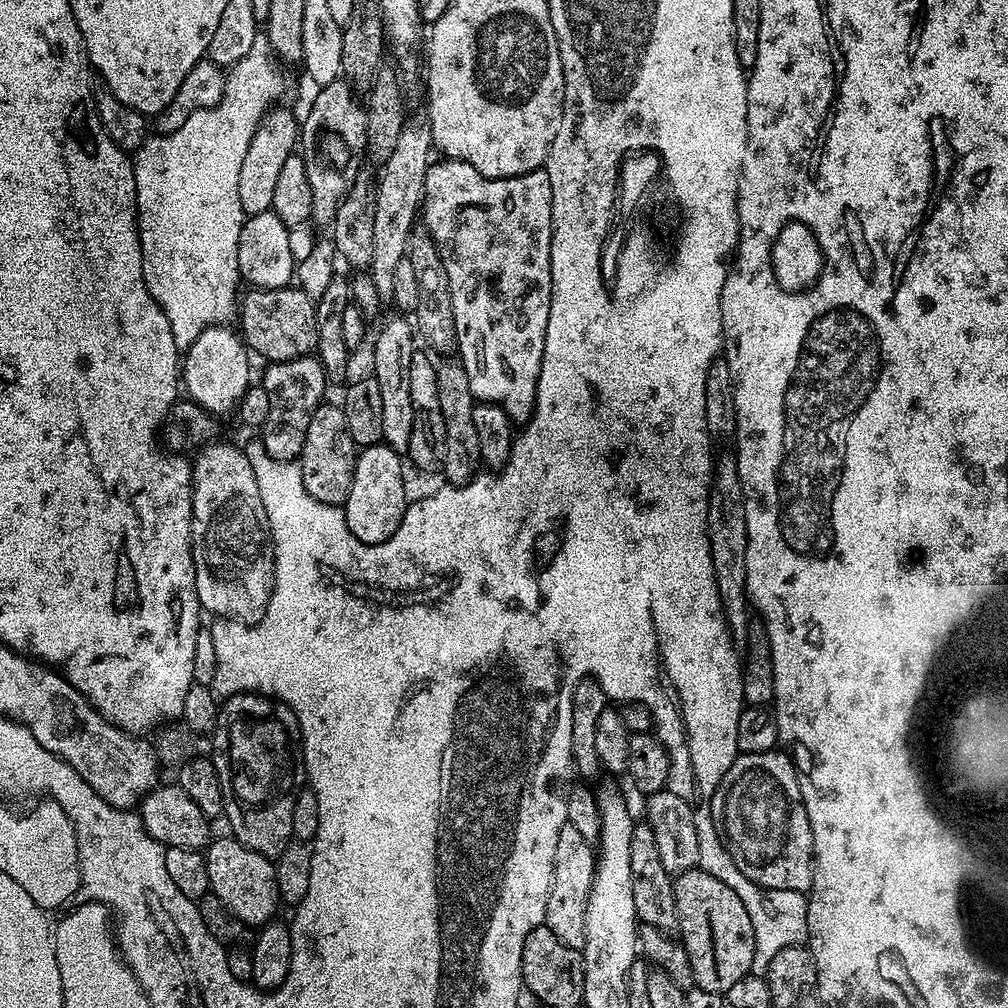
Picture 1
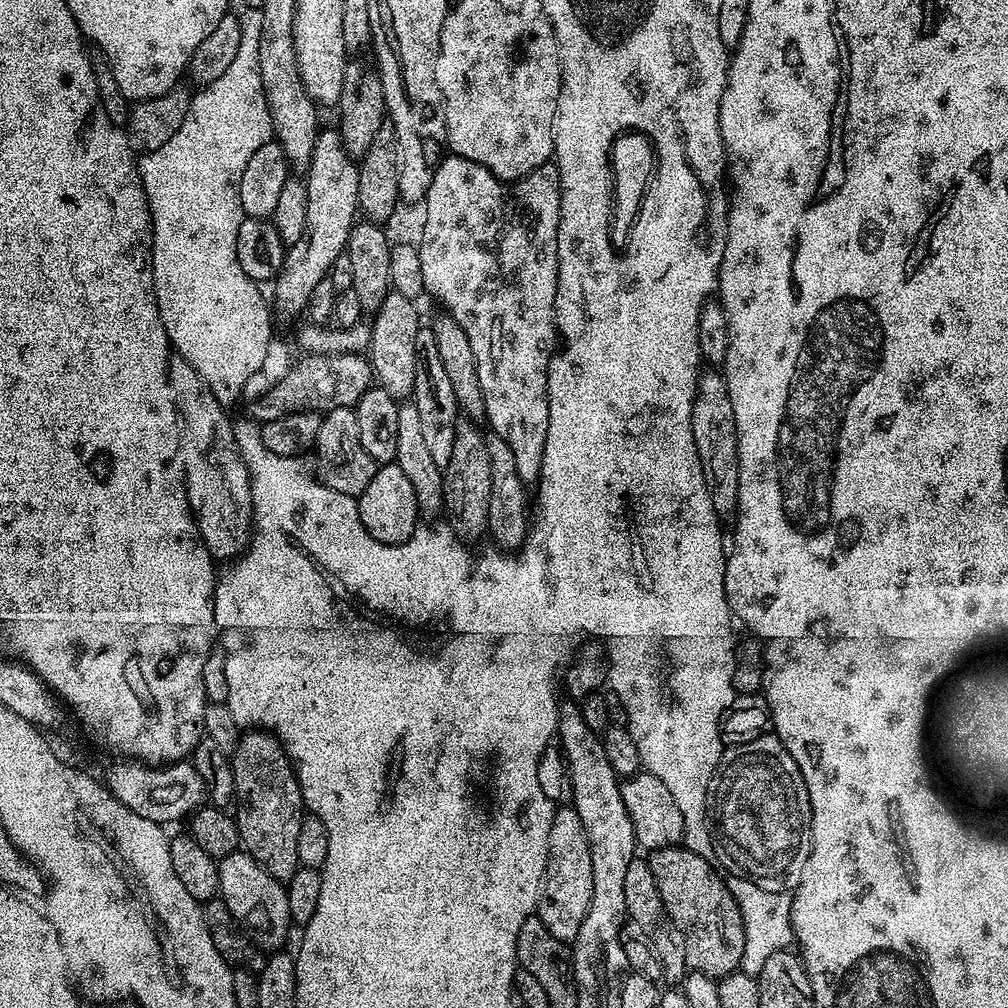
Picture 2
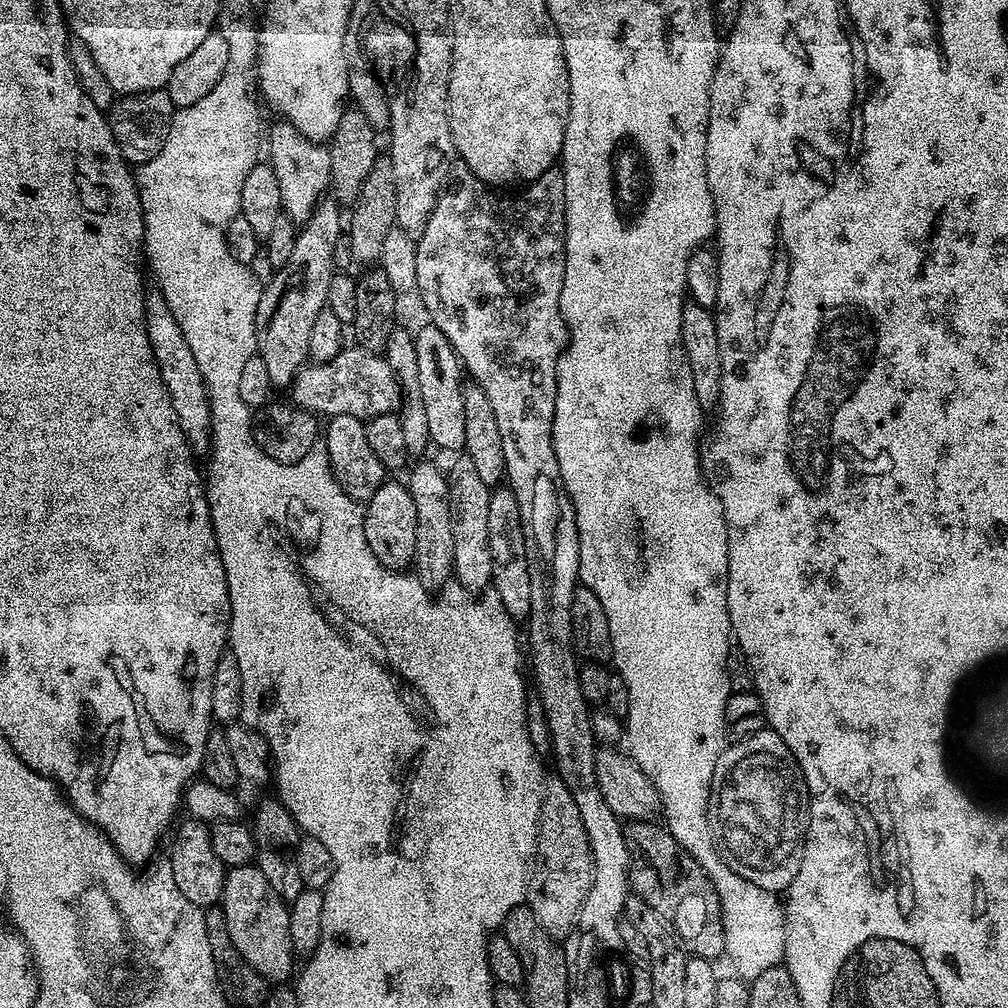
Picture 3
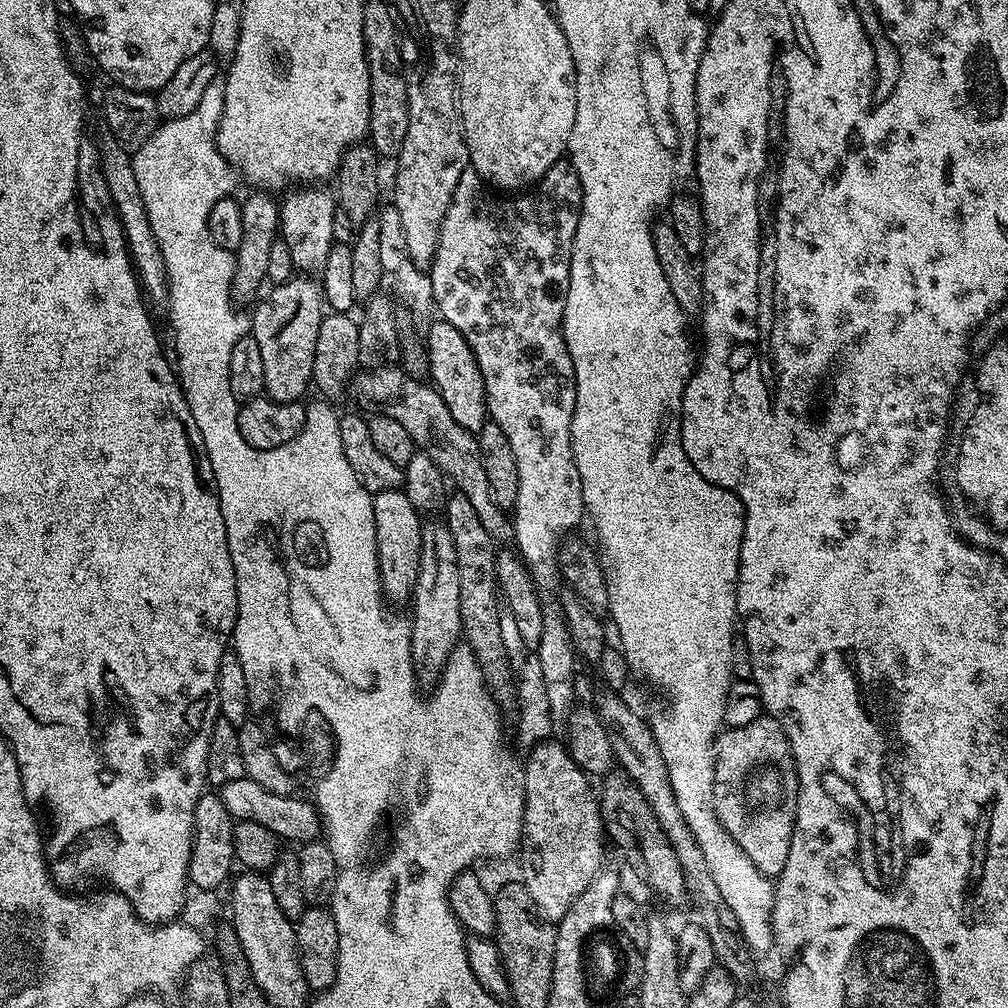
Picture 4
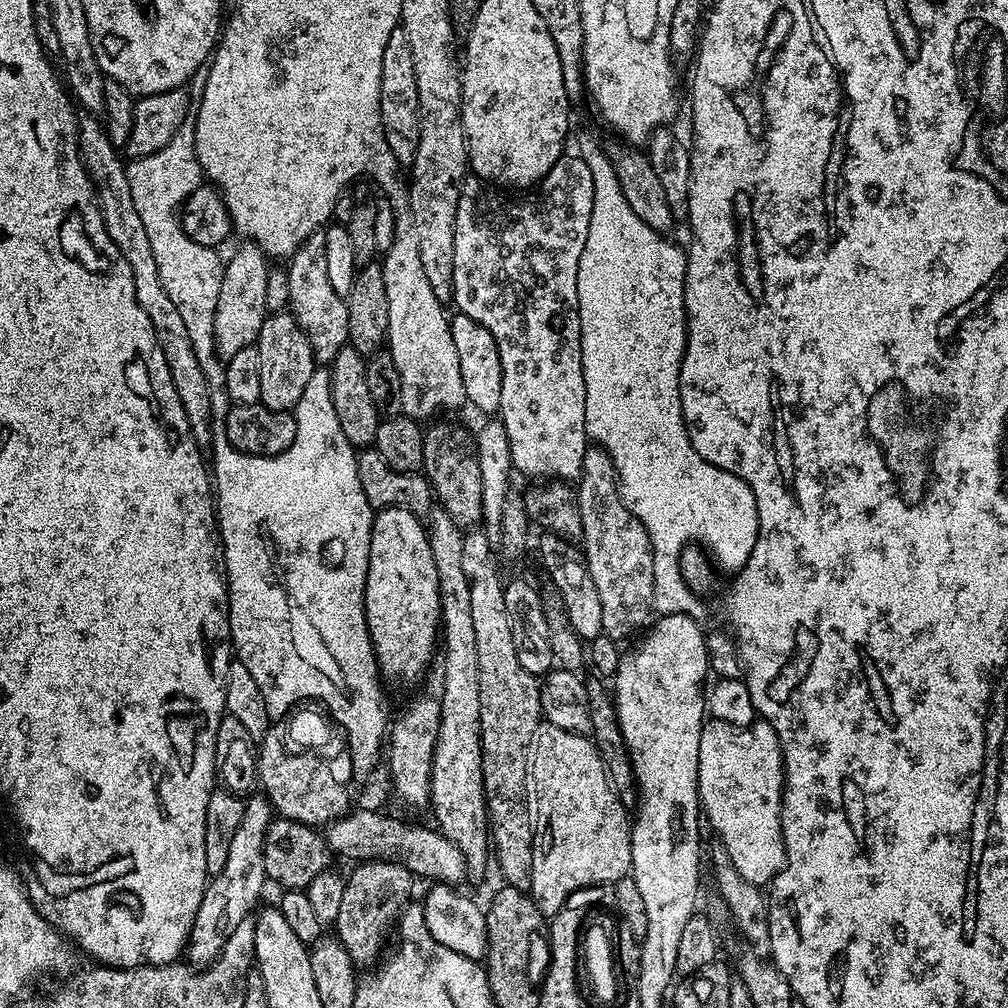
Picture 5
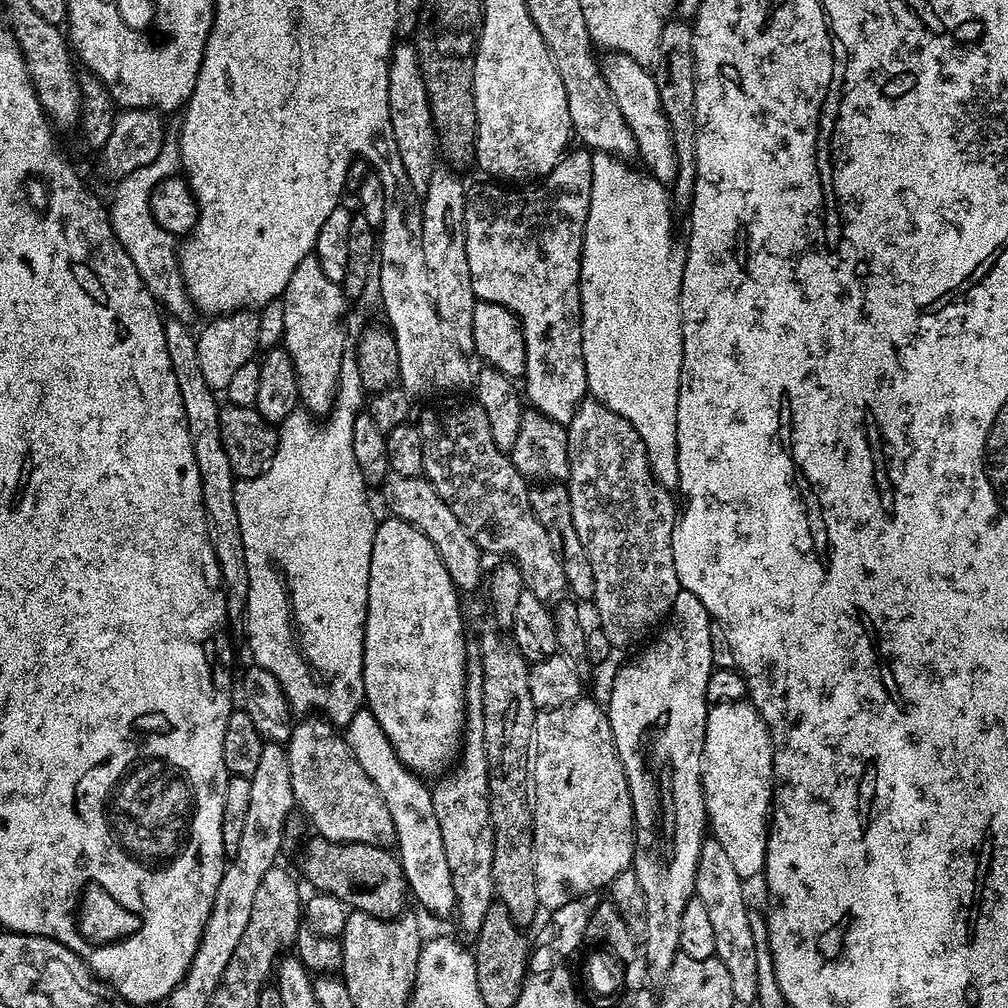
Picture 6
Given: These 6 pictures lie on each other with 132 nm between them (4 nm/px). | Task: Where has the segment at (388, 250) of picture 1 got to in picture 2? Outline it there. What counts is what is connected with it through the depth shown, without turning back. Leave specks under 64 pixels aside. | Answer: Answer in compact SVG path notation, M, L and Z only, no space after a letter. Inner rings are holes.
M390 290L380 309L371 317L372 375L375 383L386 386L388 393L398 402L411 397L416 386L416 339L422 327L420 312L416 307L417 301Z

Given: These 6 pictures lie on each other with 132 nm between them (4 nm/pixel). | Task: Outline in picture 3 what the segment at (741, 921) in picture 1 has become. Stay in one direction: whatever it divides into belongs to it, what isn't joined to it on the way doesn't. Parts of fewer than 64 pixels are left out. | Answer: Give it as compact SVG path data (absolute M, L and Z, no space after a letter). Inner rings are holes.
M638 820L623 825L631 891L641 896L670 925L691 955L719 961L724 956L724 924L720 921L720 899L712 879L663 823L652 823Z

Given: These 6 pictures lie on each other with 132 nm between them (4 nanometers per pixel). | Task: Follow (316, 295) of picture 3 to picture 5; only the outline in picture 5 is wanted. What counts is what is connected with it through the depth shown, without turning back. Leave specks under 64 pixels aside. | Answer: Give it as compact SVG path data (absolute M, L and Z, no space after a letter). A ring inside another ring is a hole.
M288 310L265 315L262 330L254 346L260 355L262 377L260 403L270 410L292 412L302 398L302 390L306 390L306 382L310 382L310 374L314 374L318 367L302 326L298 326L298 322Z

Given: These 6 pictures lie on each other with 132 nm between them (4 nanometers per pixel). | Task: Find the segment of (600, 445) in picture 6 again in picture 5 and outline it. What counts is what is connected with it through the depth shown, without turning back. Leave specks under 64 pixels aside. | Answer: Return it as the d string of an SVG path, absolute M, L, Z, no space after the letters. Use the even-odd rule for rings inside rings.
M599 446L589 447L584 456L584 471L578 477L578 497L582 516L582 555L590 578L594 578L594 586L598 586L598 594L602 597L603 635L624 642L627 636L635 637L649 623L648 608L650 612L654 604L652 543L646 529L620 501L616 469L612 467L608 453Z

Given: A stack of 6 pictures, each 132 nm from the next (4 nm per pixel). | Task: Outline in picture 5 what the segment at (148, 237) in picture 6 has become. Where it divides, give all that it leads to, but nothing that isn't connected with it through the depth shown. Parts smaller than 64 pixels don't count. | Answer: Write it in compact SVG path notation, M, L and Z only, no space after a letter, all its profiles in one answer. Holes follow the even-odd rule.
M189 114L186 122L178 126L174 138L162 146L154 154L137 156L127 165L130 178L130 194L134 198L134 206L142 217L146 235L150 237L150 247L154 249L154 259L158 265L158 275L162 278L162 287L181 317L186 321L186 330L190 334L190 342L194 346L194 354L198 358L198 366L202 366L202 374L206 374L208 387L213 390L223 389L225 361L216 354L214 342L214 314L218 310L218 290L222 290L225 261L220 260L220 252L215 248L198 246L198 242L190 242L180 225L180 205L202 183L200 163L196 161L194 146L194 130L196 117Z

